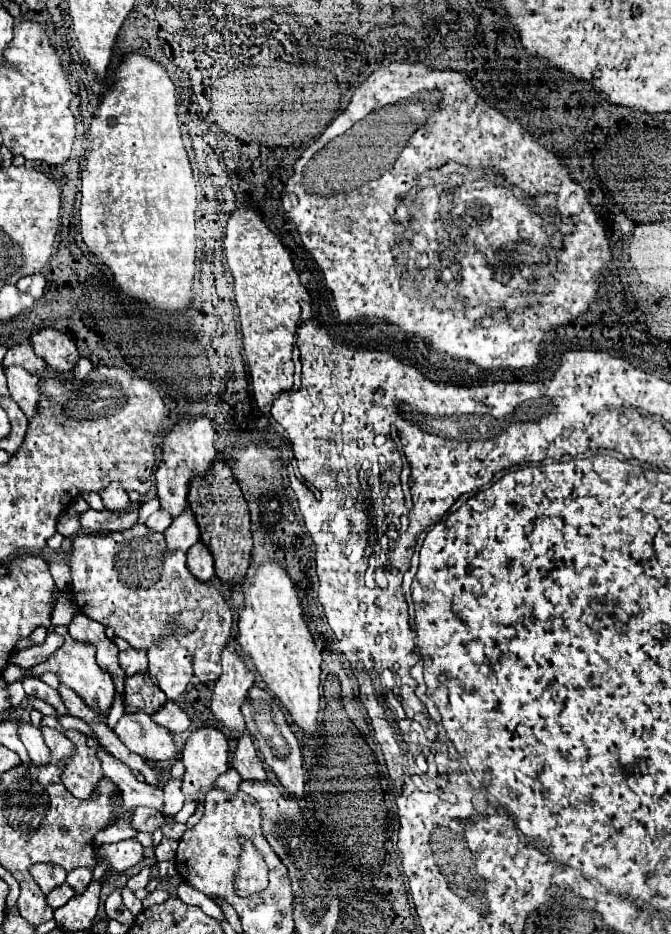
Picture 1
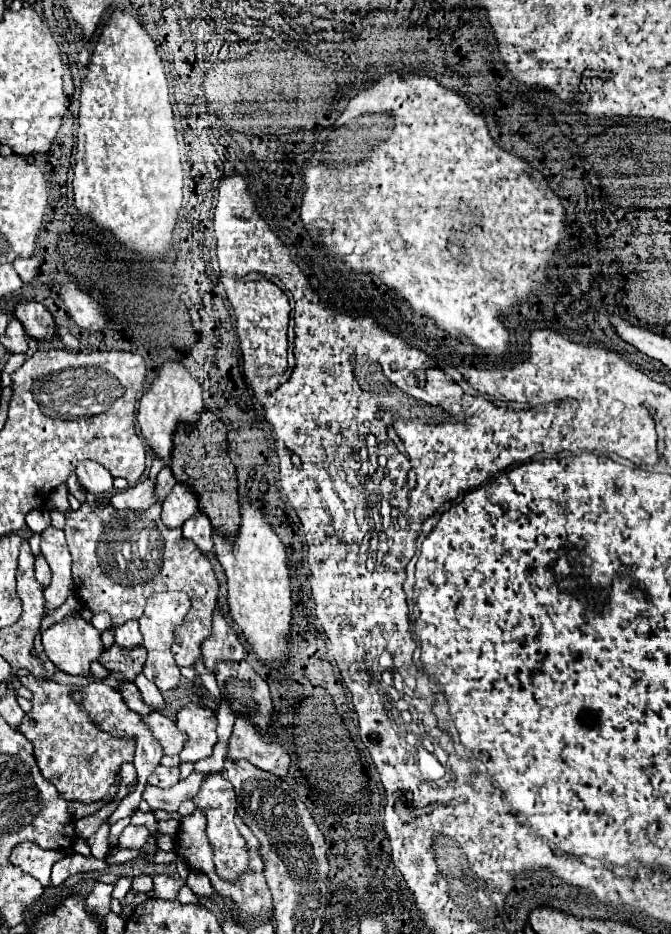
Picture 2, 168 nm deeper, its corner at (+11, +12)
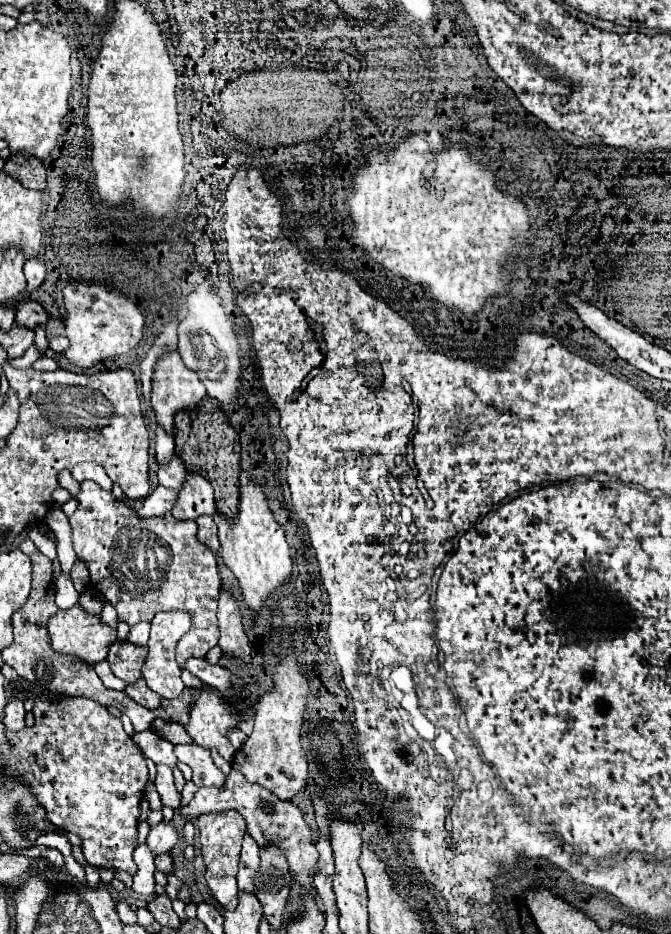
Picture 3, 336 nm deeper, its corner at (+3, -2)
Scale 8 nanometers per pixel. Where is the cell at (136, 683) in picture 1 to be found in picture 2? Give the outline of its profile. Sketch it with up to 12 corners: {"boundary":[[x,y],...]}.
{"boundary":[[112,644],[100,662],[110,672],[130,678],[142,672],[146,648],[122,650]]}

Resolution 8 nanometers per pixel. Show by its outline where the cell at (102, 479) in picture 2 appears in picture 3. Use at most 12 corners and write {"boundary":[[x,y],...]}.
{"boundary":[[78,464],[72,476],[78,482],[92,480],[112,490],[112,480],[98,464]]}

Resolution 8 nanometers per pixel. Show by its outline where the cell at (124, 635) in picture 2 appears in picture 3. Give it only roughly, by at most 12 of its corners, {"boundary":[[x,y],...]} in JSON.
{"boundary":[[150,624],[130,628],[128,642],[146,646]]}

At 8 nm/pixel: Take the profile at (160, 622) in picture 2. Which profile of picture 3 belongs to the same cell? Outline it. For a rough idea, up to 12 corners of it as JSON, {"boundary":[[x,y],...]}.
{"boundary":[[186,610],[152,620],[142,676],[162,698],[184,690],[174,648],[190,630]]}

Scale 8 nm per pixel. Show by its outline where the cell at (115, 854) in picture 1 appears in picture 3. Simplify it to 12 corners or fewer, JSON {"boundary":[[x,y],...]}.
{"boundary":[[164,822],[150,828],[148,850],[170,852],[178,840],[172,824]]}

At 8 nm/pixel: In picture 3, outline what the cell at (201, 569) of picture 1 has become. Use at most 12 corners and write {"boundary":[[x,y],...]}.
{"boundary":[[200,516],[198,540],[212,552],[218,552],[220,542],[212,516]]}

